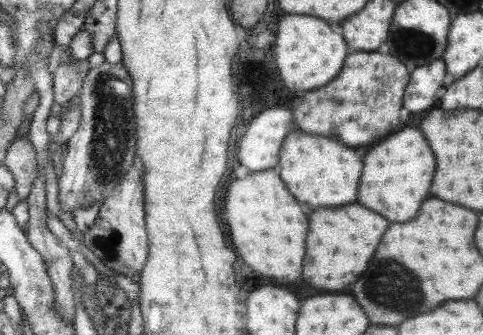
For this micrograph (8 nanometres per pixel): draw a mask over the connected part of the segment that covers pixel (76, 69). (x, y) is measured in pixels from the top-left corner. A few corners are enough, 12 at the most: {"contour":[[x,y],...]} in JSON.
{"contour":[[87,60],[62,62],[53,74],[53,102],[78,96]]}

